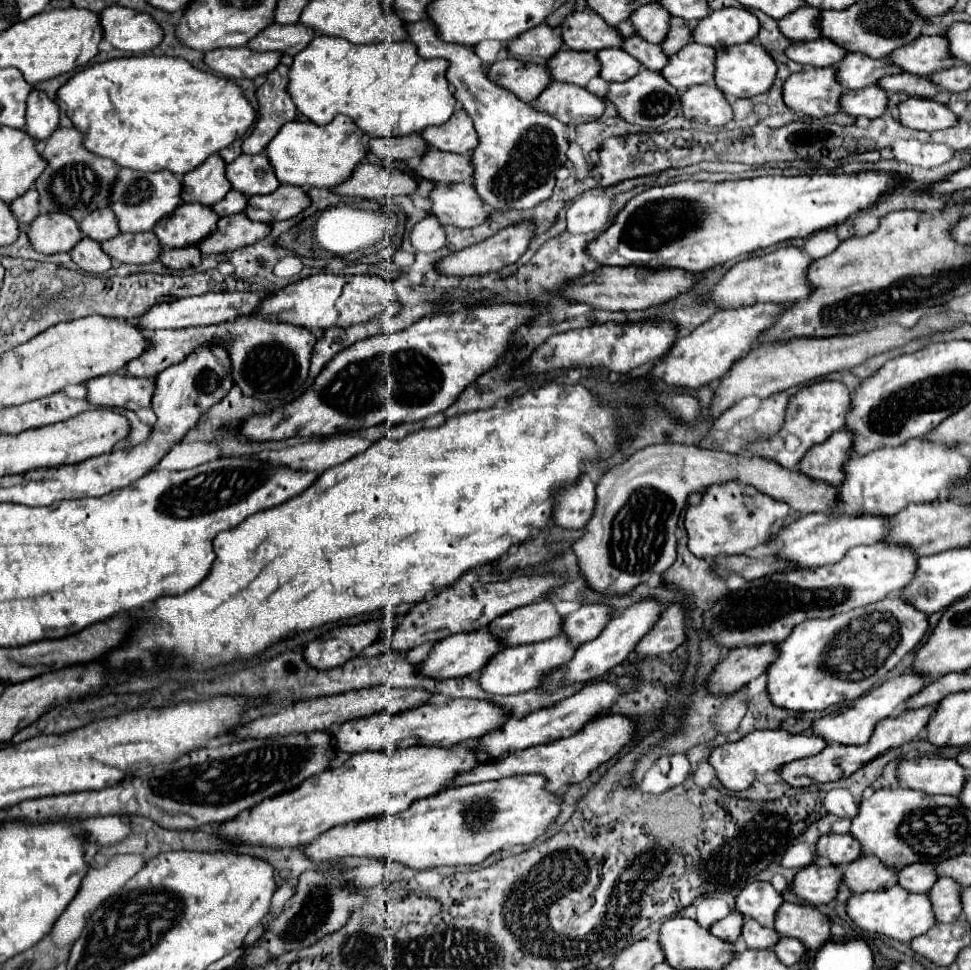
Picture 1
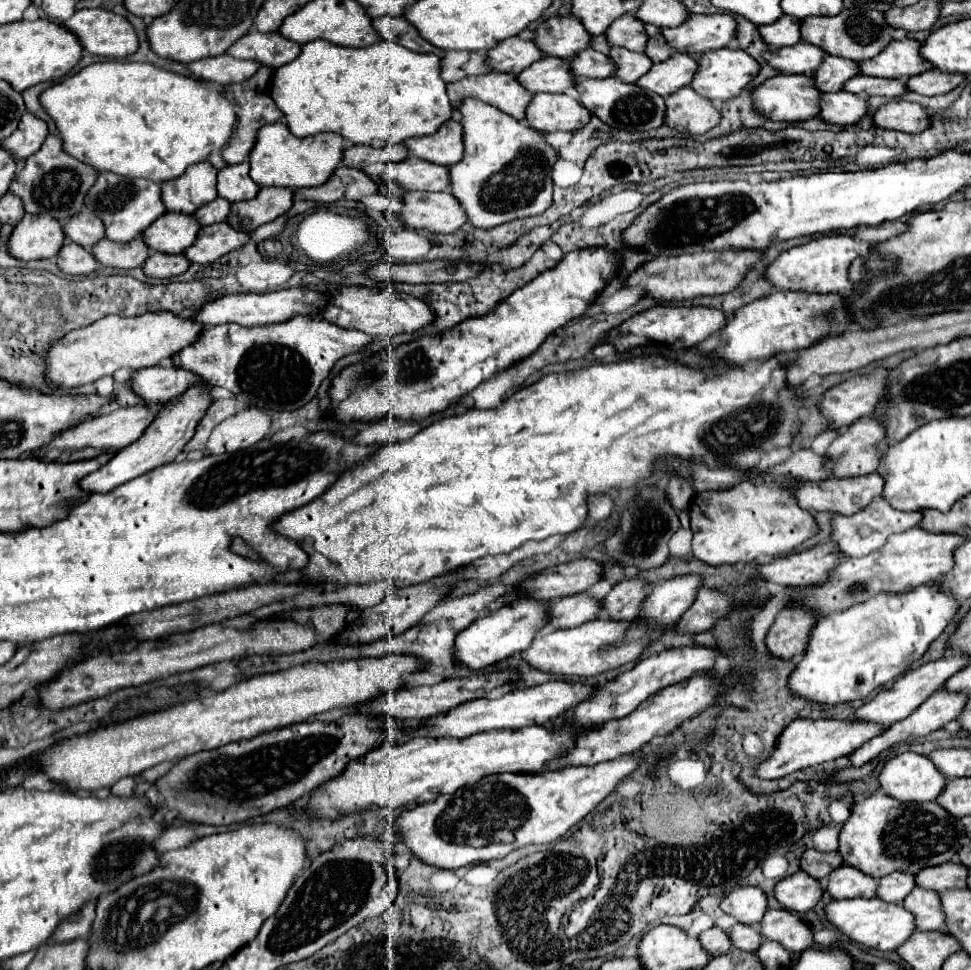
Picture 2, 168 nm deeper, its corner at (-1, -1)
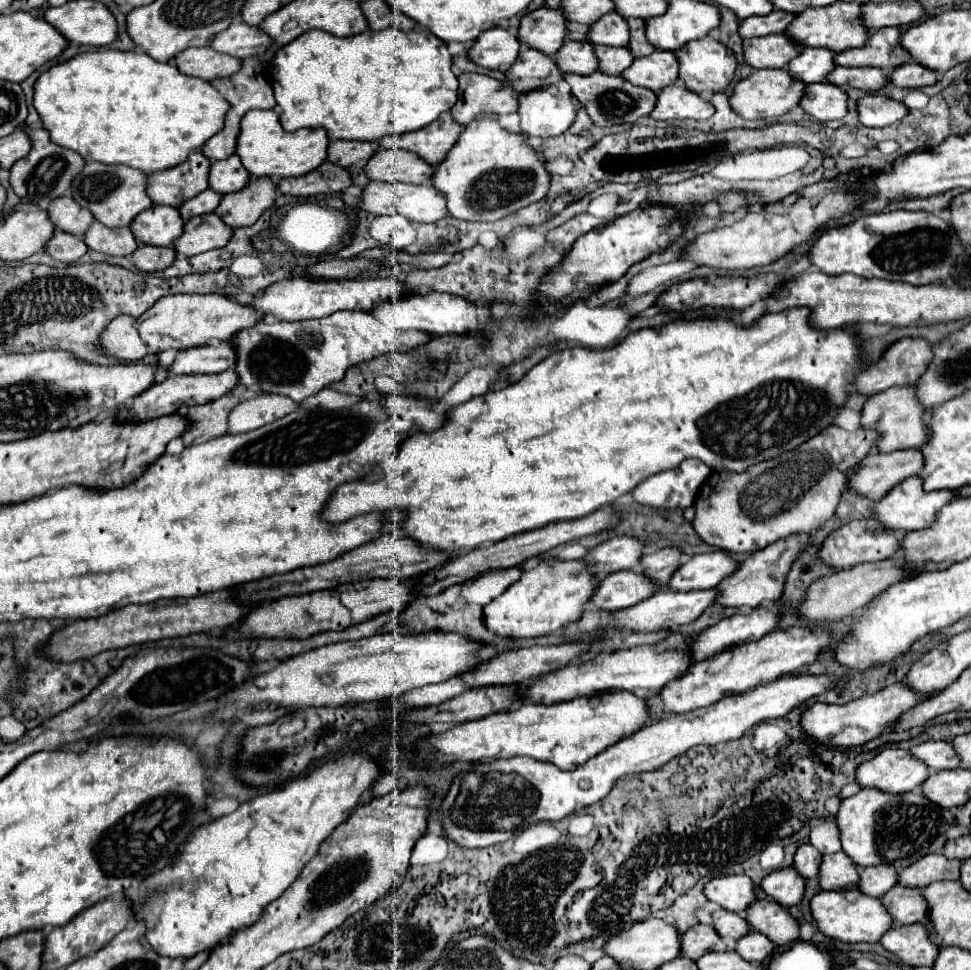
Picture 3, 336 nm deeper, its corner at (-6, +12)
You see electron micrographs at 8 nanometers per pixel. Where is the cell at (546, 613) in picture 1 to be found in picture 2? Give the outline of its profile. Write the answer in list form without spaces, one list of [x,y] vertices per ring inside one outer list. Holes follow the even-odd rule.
[[[582,592],[560,598],[550,604],[550,622],[554,628],[576,628],[602,614],[602,600]]]

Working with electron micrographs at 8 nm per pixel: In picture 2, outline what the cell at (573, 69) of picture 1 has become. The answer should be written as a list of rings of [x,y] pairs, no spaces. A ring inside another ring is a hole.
[[[544,56],[542,60],[536,60],[530,64],[524,72],[518,74],[518,82],[530,92],[530,94],[564,94],[568,88],[572,88],[576,82],[570,74],[570,62],[554,58],[554,56]]]

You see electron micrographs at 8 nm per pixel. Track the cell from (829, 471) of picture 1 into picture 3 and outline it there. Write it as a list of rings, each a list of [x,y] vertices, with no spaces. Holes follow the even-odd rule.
[[[895,387],[883,393],[877,393],[865,401],[863,413],[861,413],[861,427],[873,429],[879,433],[879,439],[877,439],[879,453],[891,453],[891,451],[915,449],[915,447],[919,449],[921,443],[925,443],[925,421],[923,421],[925,413],[927,413],[925,407],[921,407],[915,399],[913,387]],[[889,445],[895,445],[895,447],[889,447]]]

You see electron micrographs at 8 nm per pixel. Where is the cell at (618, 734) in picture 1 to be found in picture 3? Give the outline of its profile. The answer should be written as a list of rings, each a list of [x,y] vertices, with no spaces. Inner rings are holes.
[[[793,627],[789,631],[777,629],[773,633],[767,633],[761,641],[737,645],[733,649],[717,653],[711,659],[693,663],[687,673],[669,681],[659,693],[649,695],[645,699],[651,721],[661,719],[665,713],[685,713],[685,711],[693,711],[699,707],[709,707],[727,695],[745,693],[753,689],[755,685],[759,685],[761,681],[775,681],[781,675],[797,673],[803,667],[811,665],[817,659],[819,651],[823,647],[829,647],[829,643],[831,643],[829,633],[821,629],[815,629],[815,631],[799,629],[799,627]]]

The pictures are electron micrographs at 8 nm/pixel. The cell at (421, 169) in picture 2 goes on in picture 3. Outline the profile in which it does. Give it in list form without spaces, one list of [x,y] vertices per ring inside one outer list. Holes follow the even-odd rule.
[[[379,149],[369,159],[365,171],[371,181],[429,185],[433,181],[435,167],[411,151]]]

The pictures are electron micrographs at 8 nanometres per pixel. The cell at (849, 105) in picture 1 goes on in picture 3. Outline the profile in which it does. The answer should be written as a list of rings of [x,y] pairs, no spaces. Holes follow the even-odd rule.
[[[827,81],[811,83],[805,89],[801,105],[815,121],[837,121],[847,115],[847,91]]]

